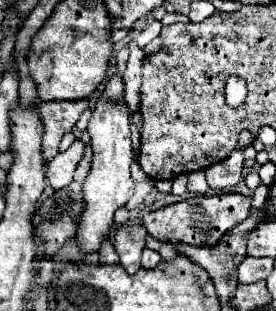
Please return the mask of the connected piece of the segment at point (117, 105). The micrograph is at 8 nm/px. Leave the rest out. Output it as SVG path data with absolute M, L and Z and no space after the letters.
M115 71L109 77L109 81L105 83L105 89L103 89L101 97L97 99L93 117L87 125L87 131L91 137L93 161L91 161L91 173L83 181L85 211L79 219L79 231L77 231L77 243L85 253L99 249L101 237L109 235L115 209L123 207L129 201L129 197L133 195L131 165L137 161L137 153L131 145L129 113L131 111L125 101L125 83L123 83L123 77L119 75L119 71Z

